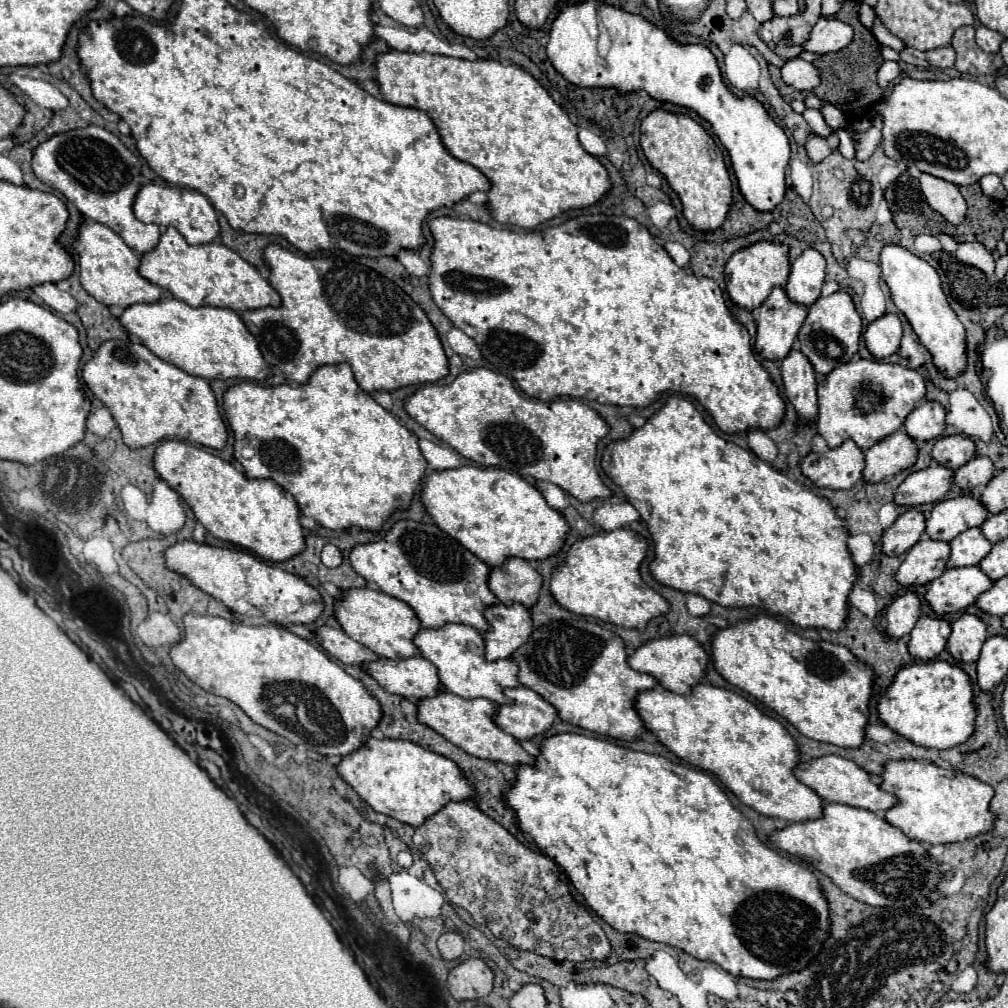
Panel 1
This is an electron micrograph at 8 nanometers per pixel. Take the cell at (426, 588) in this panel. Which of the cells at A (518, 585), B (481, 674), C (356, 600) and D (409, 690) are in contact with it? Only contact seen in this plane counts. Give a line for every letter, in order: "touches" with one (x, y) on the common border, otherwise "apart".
A: touches (488, 586)
B: touches (453, 622)
C: touches (399, 600)
D: apart

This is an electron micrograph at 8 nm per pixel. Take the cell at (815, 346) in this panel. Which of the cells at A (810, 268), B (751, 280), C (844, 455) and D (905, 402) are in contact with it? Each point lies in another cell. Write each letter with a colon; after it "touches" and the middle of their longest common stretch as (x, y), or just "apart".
A: touches (813, 302)
B: apart
C: apart
D: touches (838, 366)

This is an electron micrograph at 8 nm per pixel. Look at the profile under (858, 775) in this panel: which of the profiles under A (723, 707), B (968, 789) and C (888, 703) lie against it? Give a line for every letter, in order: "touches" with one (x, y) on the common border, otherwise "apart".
A: touches (805, 784)
B: touches (887, 792)
C: apart

